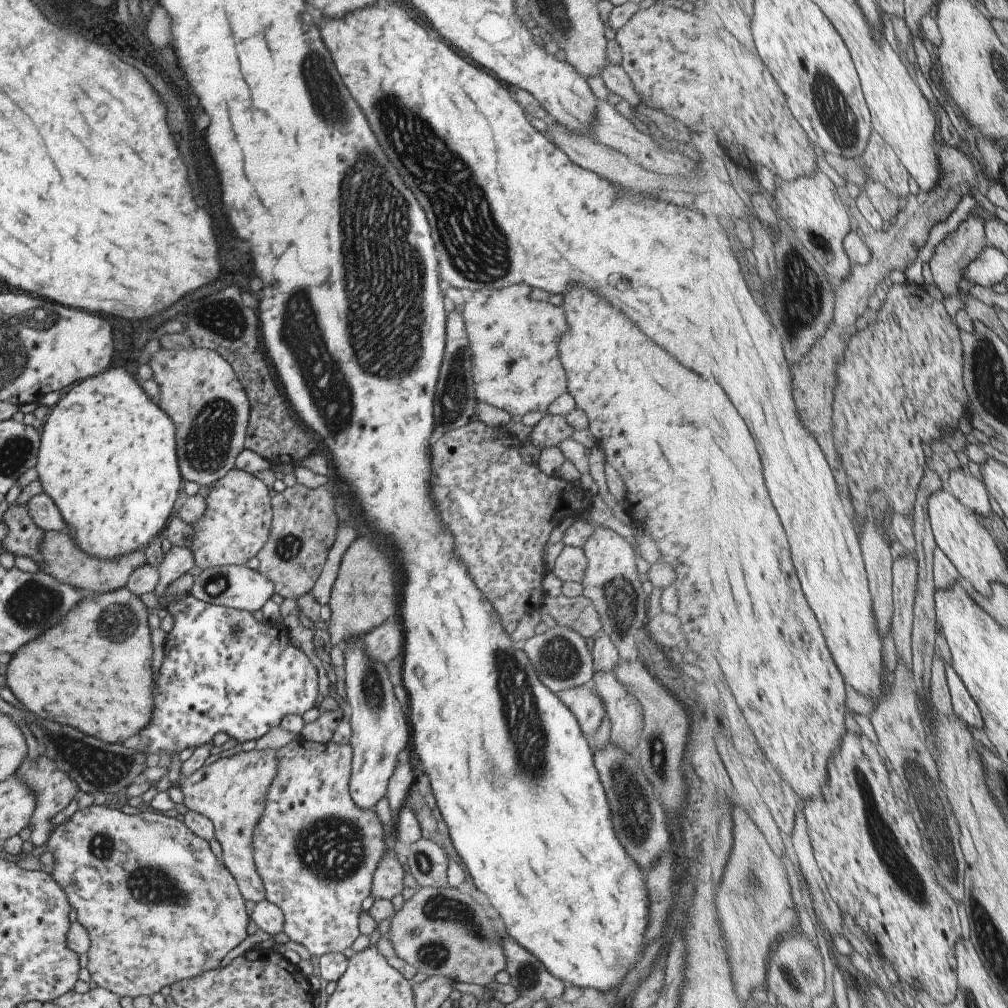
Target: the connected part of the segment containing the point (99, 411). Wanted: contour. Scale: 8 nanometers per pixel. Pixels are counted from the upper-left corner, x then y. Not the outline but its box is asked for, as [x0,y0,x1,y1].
[36,366,182,560]

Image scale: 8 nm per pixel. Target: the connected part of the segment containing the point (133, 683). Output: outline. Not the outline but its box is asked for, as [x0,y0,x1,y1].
[6,587,154,744]

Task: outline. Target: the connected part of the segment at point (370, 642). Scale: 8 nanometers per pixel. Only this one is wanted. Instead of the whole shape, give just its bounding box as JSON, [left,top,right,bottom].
[362,616,404,664]

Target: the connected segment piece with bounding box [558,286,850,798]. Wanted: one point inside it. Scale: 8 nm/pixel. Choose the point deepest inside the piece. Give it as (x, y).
(679, 444)

